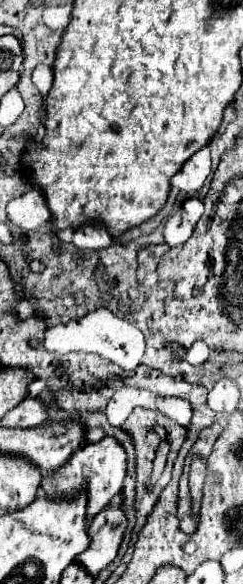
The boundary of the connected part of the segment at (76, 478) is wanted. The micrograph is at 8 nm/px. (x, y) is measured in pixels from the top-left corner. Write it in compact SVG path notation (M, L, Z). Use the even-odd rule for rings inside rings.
M107 436L95 444L87 444L85 448L81 446L61 468L57 468L55 474L43 476L41 490L47 498L69 498L83 488L87 494L87 516L93 518L105 506L111 504L115 494L121 492L123 478L125 478L125 450L117 444L117 440Z

